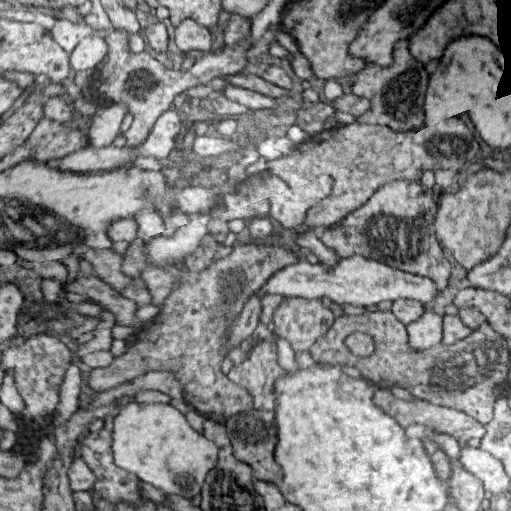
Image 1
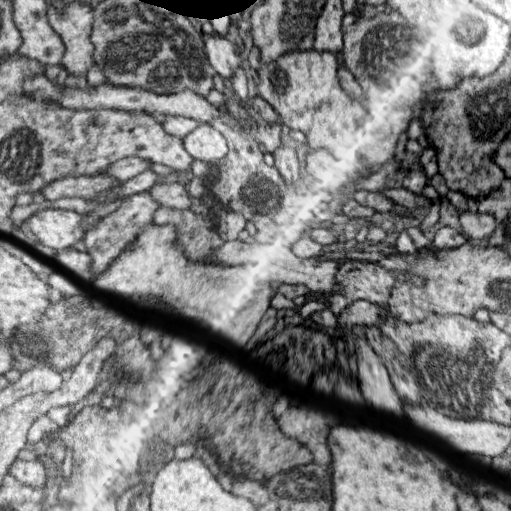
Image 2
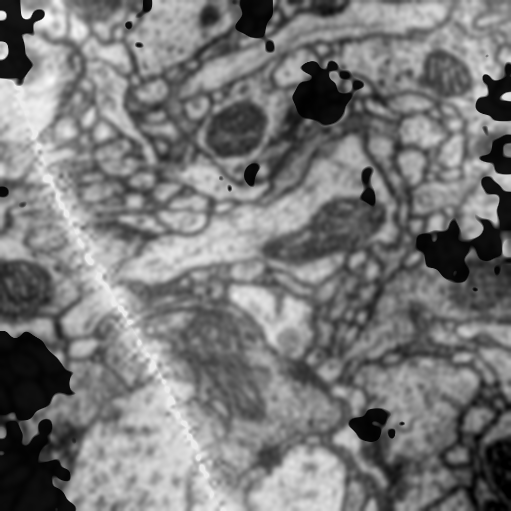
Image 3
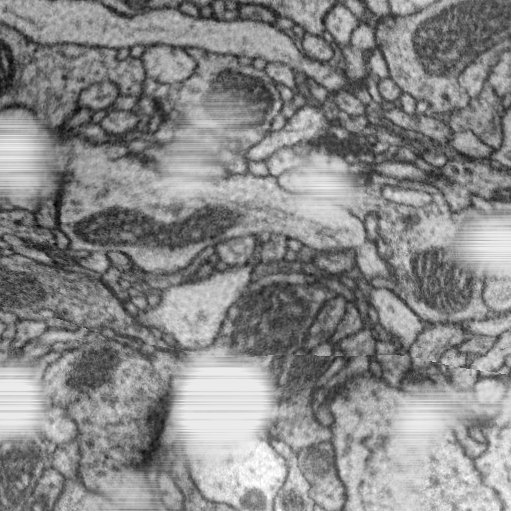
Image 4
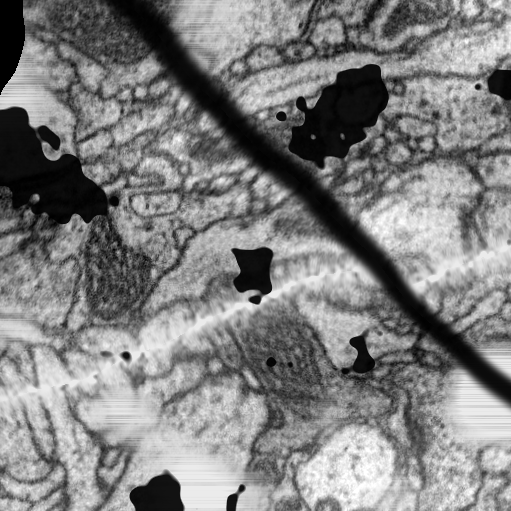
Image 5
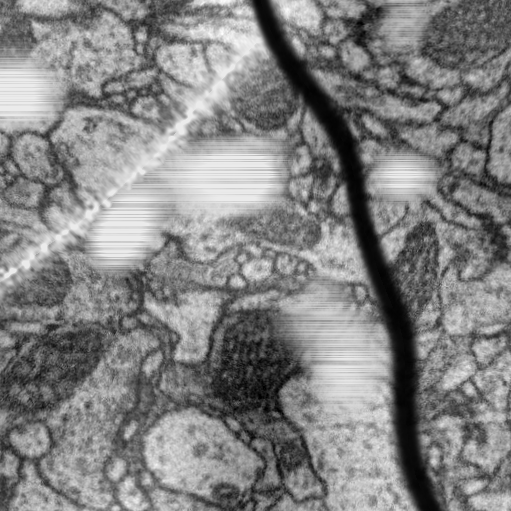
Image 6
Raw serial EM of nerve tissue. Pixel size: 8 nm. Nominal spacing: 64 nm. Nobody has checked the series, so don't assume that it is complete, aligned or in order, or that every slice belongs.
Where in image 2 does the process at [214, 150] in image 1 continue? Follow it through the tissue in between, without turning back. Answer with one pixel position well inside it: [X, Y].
[325, 237]

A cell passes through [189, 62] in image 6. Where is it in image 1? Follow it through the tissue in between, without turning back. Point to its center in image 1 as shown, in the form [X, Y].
[90, 52]

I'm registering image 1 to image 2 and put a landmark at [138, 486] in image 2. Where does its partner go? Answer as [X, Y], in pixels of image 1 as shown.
[89, 426]

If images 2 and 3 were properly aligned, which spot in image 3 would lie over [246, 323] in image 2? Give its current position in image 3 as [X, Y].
[242, 291]

